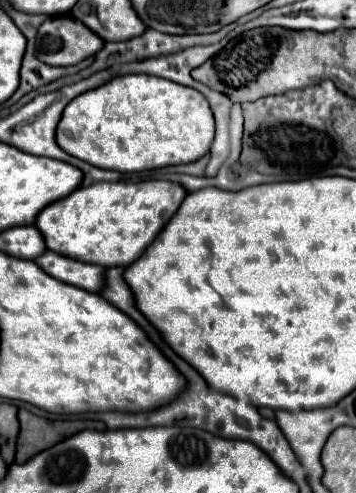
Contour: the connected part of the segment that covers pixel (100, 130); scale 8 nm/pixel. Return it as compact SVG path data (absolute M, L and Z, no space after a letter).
M122 75L110 79L108 83L96 89L90 89L88 93L78 95L66 107L66 113L58 123L56 141L66 153L94 167L134 173L134 171L148 171L148 169L198 161L202 155L210 151L214 133L216 133L214 113L210 111L208 99L200 91L190 89L186 85L178 85L162 77Z

